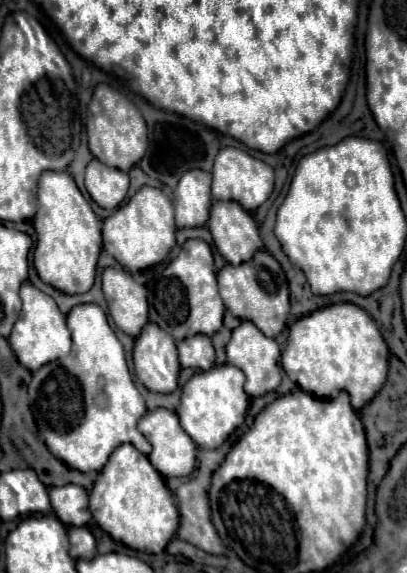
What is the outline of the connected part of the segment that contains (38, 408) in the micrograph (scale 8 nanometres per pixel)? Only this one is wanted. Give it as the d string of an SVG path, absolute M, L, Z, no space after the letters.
M93 303L77 305L67 315L67 327L73 335L71 353L65 359L47 363L39 371L35 371L33 381L29 385L29 401L31 401L33 417L35 417L41 437L45 439L45 445L59 461L83 473L101 471L109 455L123 443L131 443L139 451L149 455L151 445L147 443L147 439L143 439L143 435L137 429L137 421L145 415L147 407L145 407L145 401L139 389L135 387L129 375L123 345L119 343L115 331L109 327L105 311Z

